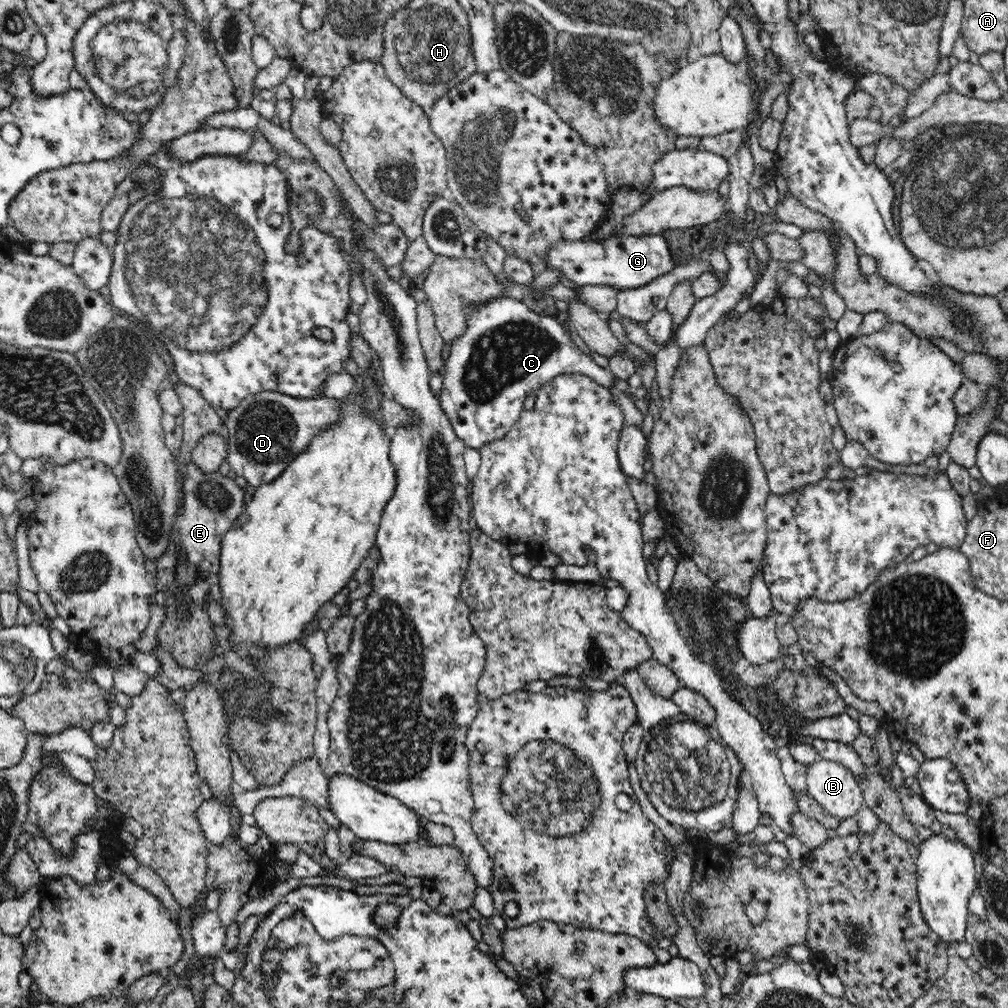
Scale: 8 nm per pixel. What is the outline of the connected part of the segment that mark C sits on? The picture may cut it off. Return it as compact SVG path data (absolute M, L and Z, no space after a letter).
M502 296L485 305L471 310L467 318L466 334L454 340L449 346L450 356L446 363L442 392L439 404L448 417L454 433L464 441L468 448L479 450L488 442L502 438L516 424L520 412L524 409L526 396L534 394L538 386L558 376L558 374L585 374L593 378L600 386L610 390L615 386L616 378L603 367L590 359L590 355L580 351L572 342L566 328L549 315L541 316L527 307L526 301L510 296Z

